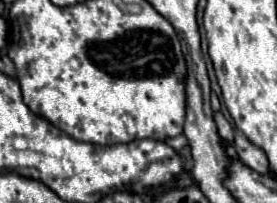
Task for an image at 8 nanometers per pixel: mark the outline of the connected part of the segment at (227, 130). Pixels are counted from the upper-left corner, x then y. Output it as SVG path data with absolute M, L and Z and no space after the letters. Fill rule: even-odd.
M215 111L215 113L213 113L213 119L215 119L215 125L217 125L217 131L219 131L219 135L231 143L233 129L231 129L229 121L223 117L223 113L221 113L221 111Z

